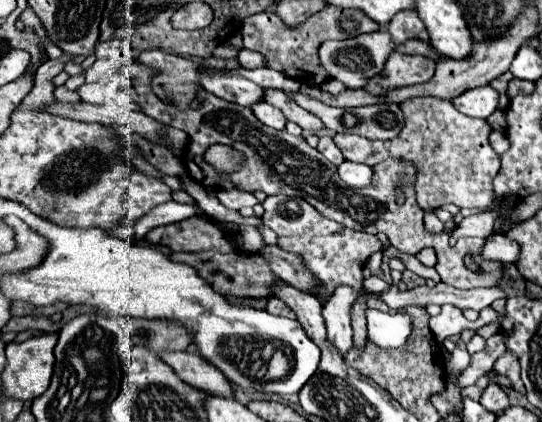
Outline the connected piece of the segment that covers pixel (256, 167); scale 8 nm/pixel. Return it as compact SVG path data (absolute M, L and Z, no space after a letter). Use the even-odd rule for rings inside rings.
M131 62L123 70L125 90L127 90L129 98L141 108L141 112L145 112L147 116L151 116L153 120L157 120L165 126L173 126L177 130L185 128L185 132L189 136L189 144L187 144L189 152L185 152L183 162L185 162L189 176L195 182L199 182L201 186L215 188L223 182L223 178L217 174L217 170L213 170L213 166L209 166L205 162L205 150L213 144L229 144L235 150L241 150L241 154L245 154L245 162L241 164L241 170L235 170L233 174L229 174L229 180L239 190L247 190L247 192L263 190L269 196L271 194L285 194L285 196L303 198L309 204L313 204L325 218L331 218L347 228L373 232L373 234L383 232L389 238L389 242L401 252L417 254L421 248L431 246L437 252L435 270L439 272L441 280L449 286L479 288L479 286L499 286L501 284L501 280L503 280L503 264L501 262L483 260L481 274L469 272L463 264L463 256L467 252L479 252L483 248L483 244L485 244L483 238L459 238L457 244L453 244L451 230L445 228L441 234L433 234L433 232L425 230L423 212L417 206L415 190L413 190L417 168L411 162L405 162L399 158L387 158L385 162L379 162L379 166L373 166L373 184L371 186L365 186L361 190L351 190L339 182L337 166L333 166L327 158L323 158L319 150L311 148L303 136L291 136L285 130L279 132L279 130L267 128L263 122L259 122L255 118L255 114L249 108L229 104L229 102L225 102L225 100L221 100L205 90L199 90L199 94L197 94L203 100L201 110L173 108L169 104L163 104L151 92L151 86L149 86L151 80L153 80L153 72L147 66L141 66L137 62ZM401 174L407 176L405 178L407 200L403 204L397 204L393 190L399 184Z

